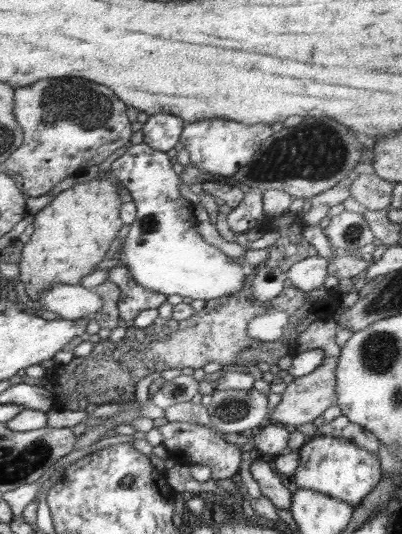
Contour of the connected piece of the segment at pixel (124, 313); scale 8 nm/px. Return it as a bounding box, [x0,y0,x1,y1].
[108,267,167,324]

